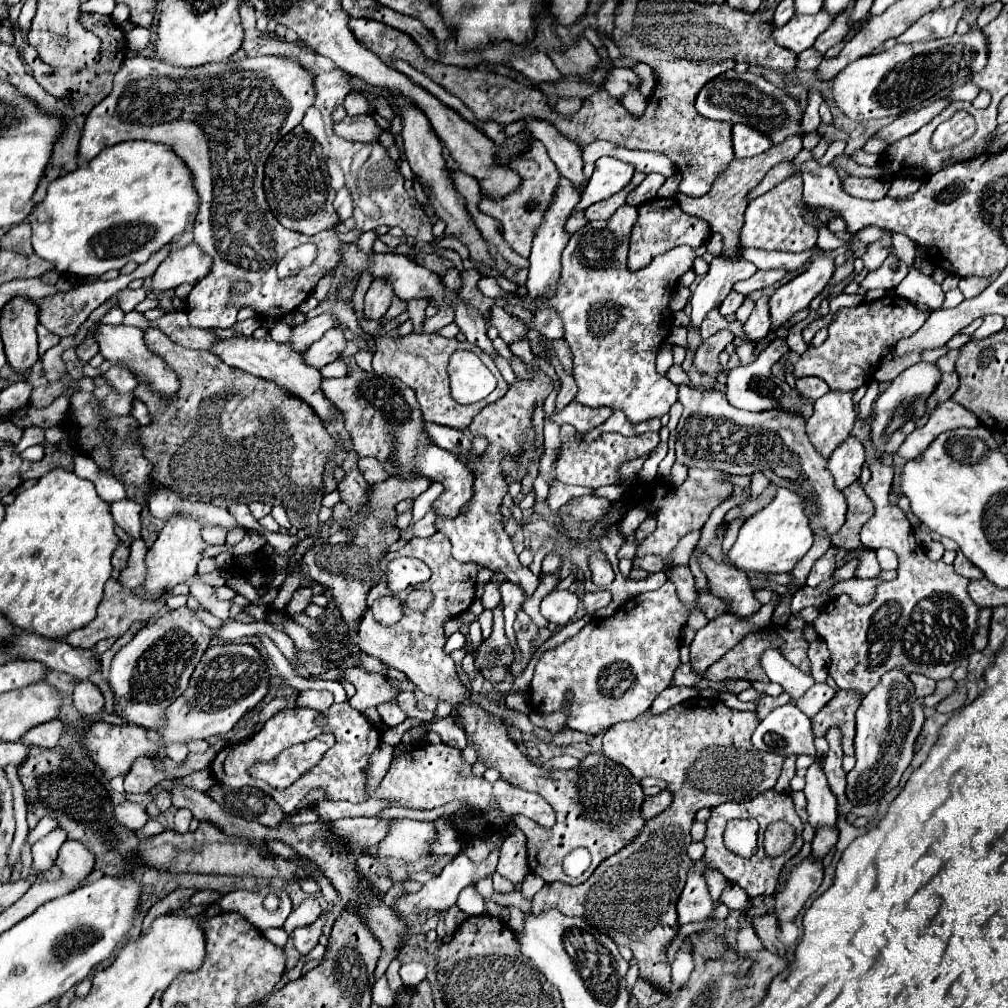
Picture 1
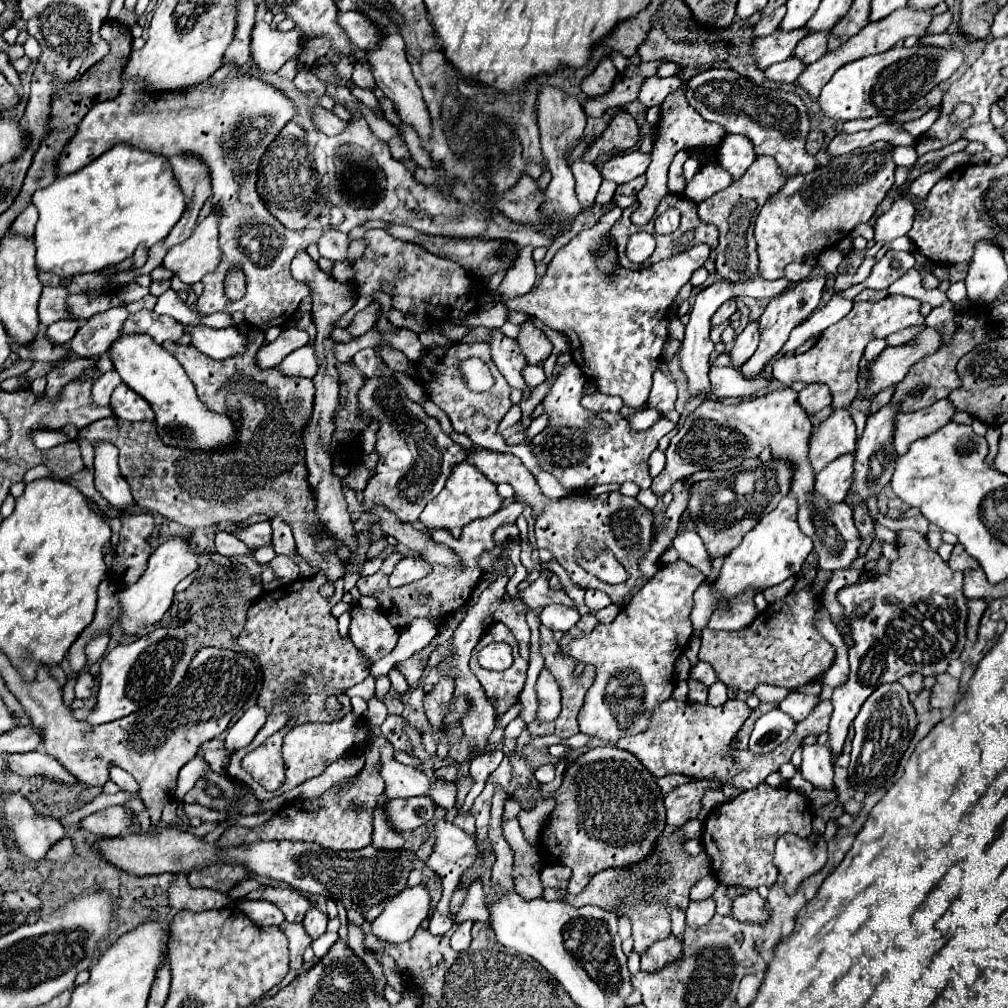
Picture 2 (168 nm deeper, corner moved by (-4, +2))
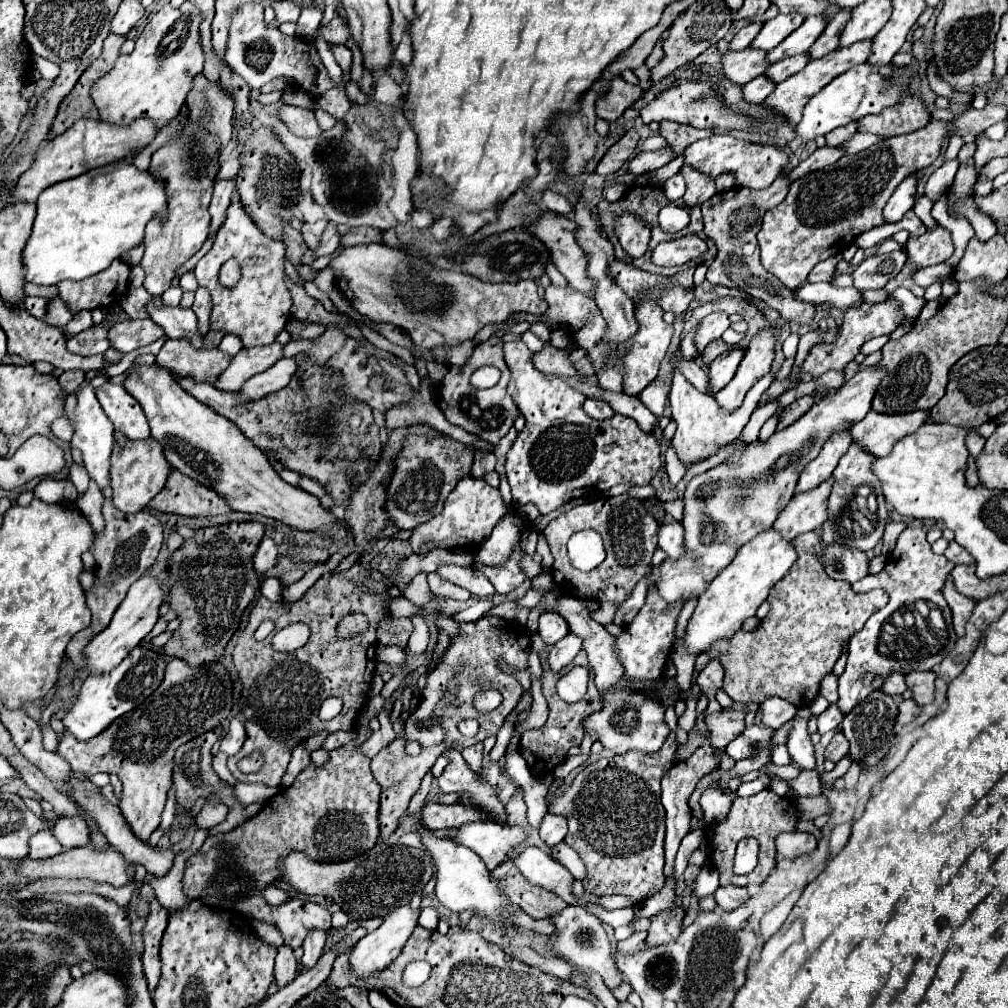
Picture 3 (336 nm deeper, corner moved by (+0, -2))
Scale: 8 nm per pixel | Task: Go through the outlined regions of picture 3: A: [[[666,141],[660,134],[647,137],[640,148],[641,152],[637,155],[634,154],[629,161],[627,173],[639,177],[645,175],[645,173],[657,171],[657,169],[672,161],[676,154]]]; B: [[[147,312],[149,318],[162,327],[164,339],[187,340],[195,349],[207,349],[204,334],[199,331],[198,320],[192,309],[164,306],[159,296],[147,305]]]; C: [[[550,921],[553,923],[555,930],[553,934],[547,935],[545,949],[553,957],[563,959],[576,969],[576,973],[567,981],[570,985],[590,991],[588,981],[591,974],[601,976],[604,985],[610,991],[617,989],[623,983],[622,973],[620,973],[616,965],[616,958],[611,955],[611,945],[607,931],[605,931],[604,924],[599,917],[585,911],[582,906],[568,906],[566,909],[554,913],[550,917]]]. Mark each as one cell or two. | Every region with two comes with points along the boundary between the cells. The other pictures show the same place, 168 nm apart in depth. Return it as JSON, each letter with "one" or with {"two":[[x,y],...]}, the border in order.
{"A":{"two":[[668,147],[654,149],[641,152]]},"B":"one","C":"one"}

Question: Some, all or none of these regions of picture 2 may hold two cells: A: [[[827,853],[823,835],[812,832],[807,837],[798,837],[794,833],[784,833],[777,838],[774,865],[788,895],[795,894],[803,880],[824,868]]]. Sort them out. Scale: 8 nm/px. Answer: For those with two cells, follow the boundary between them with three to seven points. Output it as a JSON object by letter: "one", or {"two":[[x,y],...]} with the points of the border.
{"A":"one"}

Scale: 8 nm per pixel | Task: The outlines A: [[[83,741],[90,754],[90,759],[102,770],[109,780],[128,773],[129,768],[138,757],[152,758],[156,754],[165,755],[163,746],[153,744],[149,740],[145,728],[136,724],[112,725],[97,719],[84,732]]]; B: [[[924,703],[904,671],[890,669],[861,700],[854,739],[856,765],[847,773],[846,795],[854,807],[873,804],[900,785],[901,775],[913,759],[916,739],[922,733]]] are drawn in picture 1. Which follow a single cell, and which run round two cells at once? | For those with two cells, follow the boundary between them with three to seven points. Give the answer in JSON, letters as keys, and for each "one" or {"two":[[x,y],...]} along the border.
{"A":"one","B":"one"}

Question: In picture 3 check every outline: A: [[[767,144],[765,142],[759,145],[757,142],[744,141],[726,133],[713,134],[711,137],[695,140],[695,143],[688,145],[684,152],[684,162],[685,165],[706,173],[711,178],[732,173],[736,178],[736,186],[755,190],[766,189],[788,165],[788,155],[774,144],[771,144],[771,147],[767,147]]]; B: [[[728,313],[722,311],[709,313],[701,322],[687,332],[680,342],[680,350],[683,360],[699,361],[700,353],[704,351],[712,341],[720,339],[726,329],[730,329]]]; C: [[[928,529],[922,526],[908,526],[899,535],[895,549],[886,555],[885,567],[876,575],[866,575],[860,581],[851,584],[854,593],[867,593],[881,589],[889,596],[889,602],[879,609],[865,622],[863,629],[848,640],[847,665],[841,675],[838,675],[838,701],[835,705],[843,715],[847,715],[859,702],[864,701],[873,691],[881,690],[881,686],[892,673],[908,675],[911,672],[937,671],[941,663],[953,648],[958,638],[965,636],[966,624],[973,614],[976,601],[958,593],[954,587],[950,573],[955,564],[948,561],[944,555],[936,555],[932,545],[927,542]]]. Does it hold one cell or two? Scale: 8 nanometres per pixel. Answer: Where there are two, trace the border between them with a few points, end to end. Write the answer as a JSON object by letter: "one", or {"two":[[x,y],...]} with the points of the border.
{"A":"one","B":{"two":[[697,325],[697,330],[694,334],[694,345],[699,354]]},"C":{"two":[[949,578],[942,586],[942,594],[951,611],[951,623],[958,637]]}}

